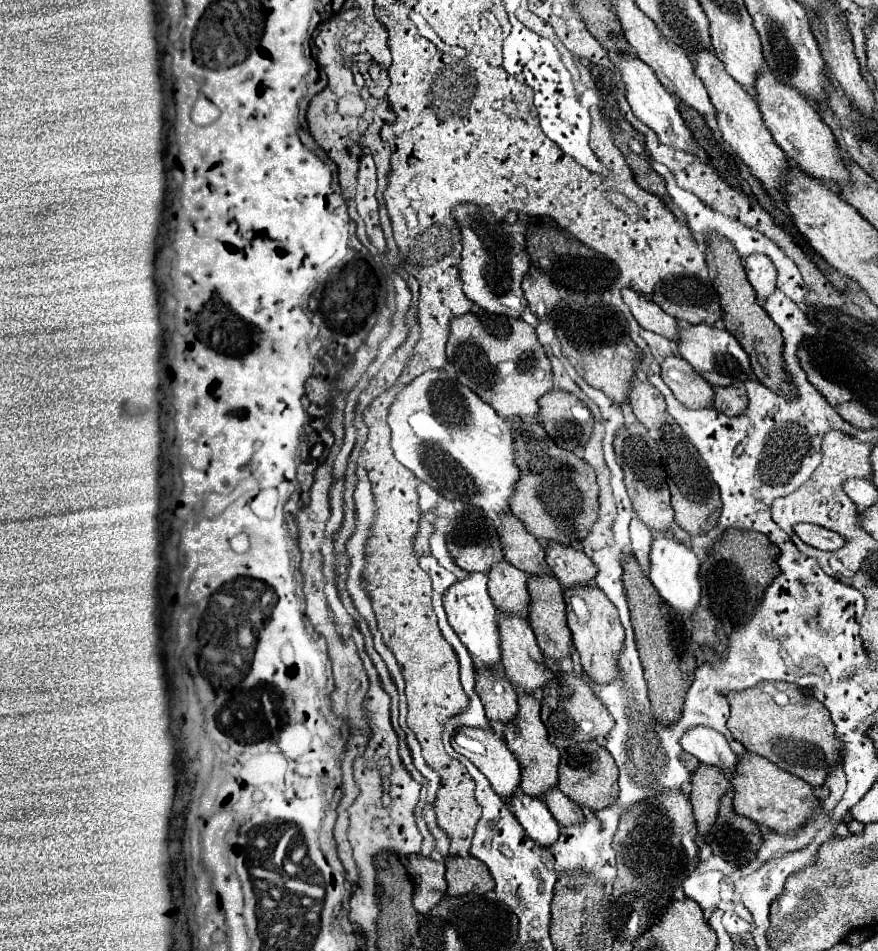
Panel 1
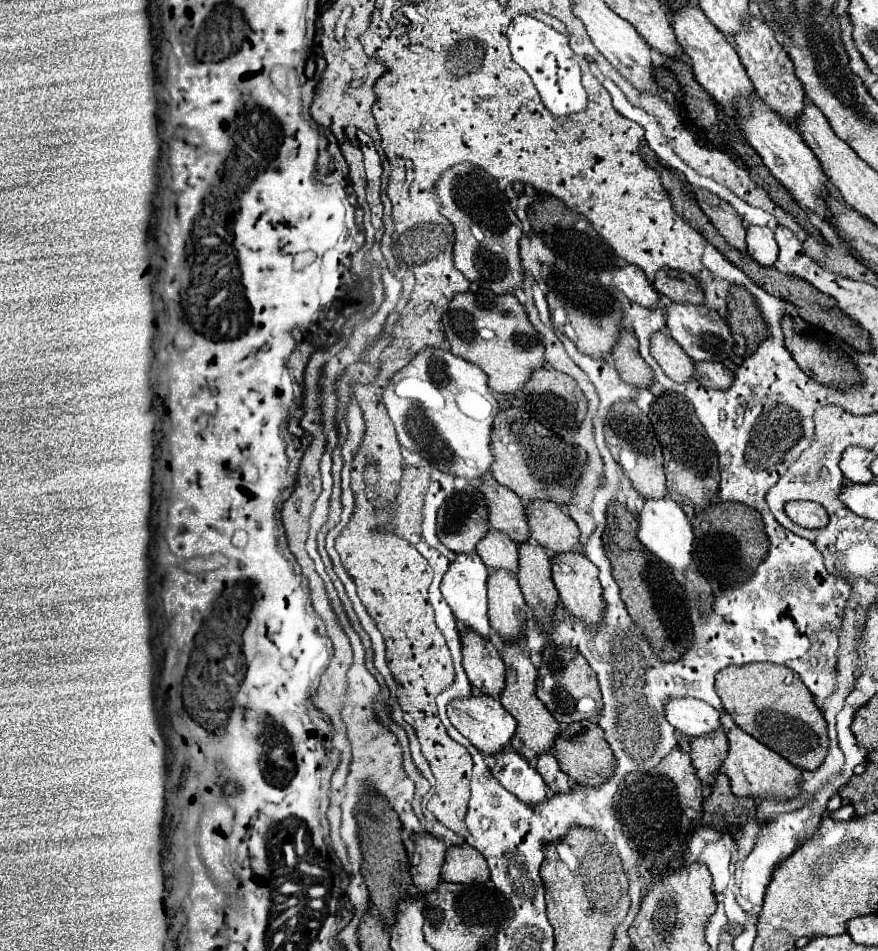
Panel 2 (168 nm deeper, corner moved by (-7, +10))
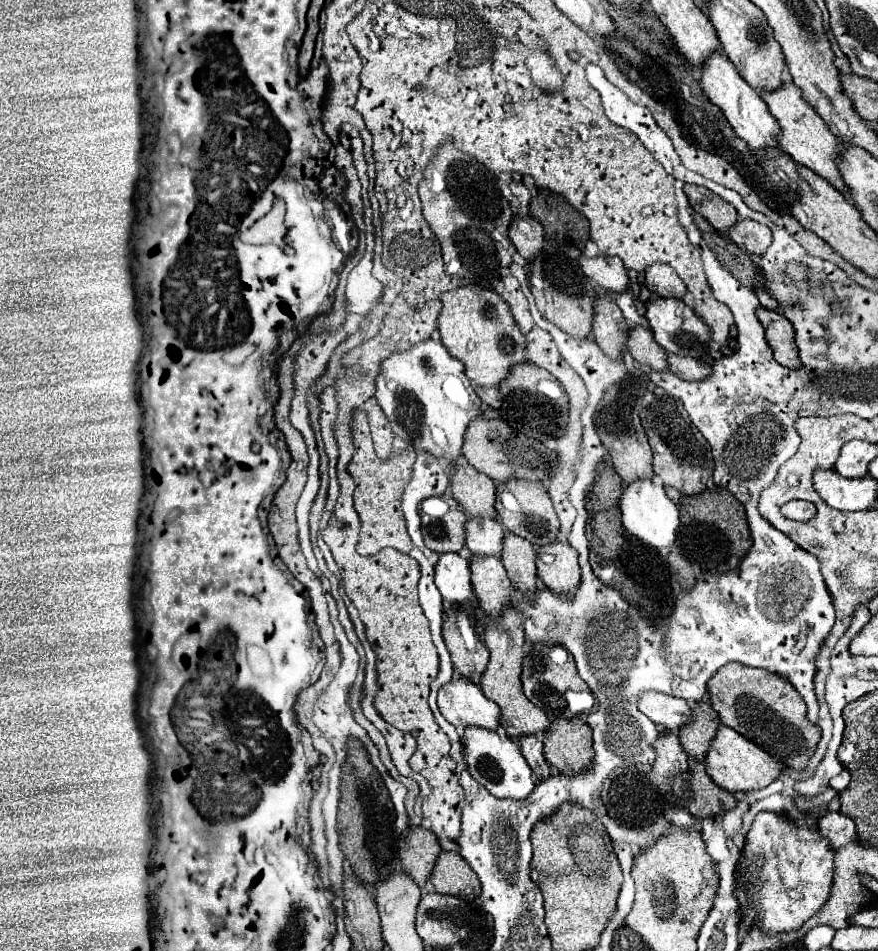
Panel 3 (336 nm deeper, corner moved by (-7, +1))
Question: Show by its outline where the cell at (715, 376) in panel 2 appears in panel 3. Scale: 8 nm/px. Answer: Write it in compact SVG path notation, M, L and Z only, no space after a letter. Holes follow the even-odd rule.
M667 355L667 363L669 363L669 371L673 371L677 377L687 379L687 381L697 381L697 379L705 379L709 375L709 365L701 359L693 359L693 357L683 357L683 355Z

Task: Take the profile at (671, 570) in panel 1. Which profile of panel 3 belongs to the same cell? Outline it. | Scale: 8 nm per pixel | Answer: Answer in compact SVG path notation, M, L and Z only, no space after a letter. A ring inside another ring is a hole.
M653 475L651 479L639 479L633 481L631 485L625 485L619 495L619 509L623 515L623 527L635 535L639 541L655 547L657 551L671 551L675 537L677 537L677 527L679 527L679 509L677 505L665 495L663 481Z

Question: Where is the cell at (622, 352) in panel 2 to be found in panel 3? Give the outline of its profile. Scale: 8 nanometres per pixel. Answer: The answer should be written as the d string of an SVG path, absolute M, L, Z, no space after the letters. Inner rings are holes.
M609 293L597 295L595 299L595 317L593 317L593 337L605 355L619 359L627 341L627 321L621 315L621 309L611 299Z

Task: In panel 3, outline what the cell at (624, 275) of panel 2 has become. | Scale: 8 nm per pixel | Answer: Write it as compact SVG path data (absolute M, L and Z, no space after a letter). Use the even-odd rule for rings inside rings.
M581 255L579 265L581 265L583 273L587 277L591 277L603 289L613 291L613 293L627 291L629 277L627 277L627 271L625 271L619 257L603 257L603 255L587 257L587 255Z

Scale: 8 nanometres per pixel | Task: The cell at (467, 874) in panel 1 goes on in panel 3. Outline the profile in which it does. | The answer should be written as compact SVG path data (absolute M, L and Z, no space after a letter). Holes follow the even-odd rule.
M441 851L429 881L433 883L435 891L465 901L473 901L481 893L479 879L475 877L475 873L469 869L467 861L463 861L459 853Z

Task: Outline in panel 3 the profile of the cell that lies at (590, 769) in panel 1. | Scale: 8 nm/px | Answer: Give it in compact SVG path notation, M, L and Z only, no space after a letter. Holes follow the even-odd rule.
M579 717L553 721L543 735L543 753L549 765L563 775L575 775L593 761L591 727Z

